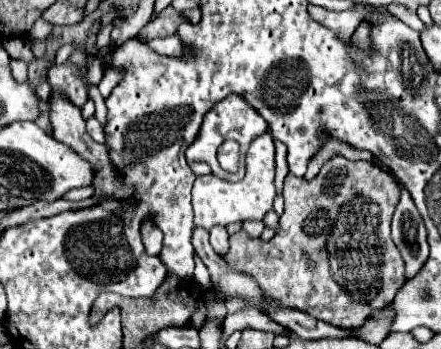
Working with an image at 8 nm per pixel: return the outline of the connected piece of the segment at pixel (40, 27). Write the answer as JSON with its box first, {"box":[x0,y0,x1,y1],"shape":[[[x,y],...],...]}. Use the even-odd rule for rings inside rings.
{"box":[26,19,51,41],"shape":[[[39,19],[34,23],[31,30],[26,35],[28,40],[39,40],[43,41],[47,35],[49,35],[49,31],[51,31],[51,23],[47,23],[47,21],[43,21],[43,19]]]}

